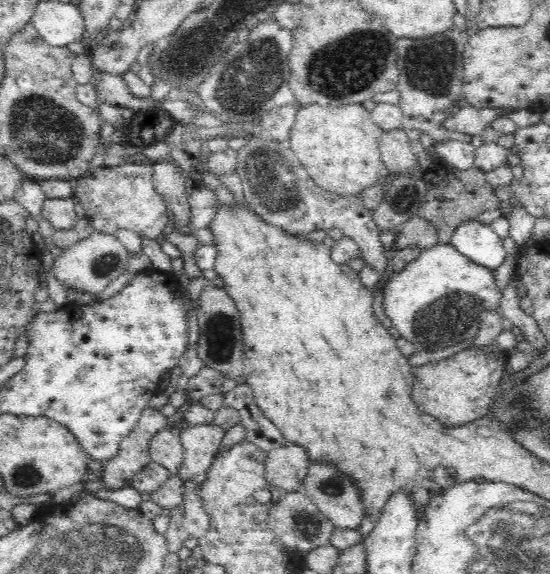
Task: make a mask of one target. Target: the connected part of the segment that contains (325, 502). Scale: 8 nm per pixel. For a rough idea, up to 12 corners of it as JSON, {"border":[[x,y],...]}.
{"border":[[311,461],[303,493],[336,528],[359,530],[360,491],[335,467]]}

